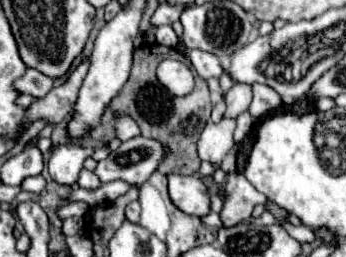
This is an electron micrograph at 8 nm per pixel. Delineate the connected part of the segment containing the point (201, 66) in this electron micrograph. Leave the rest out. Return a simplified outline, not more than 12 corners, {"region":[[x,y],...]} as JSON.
{"region":[[183,42],[175,48],[201,78],[219,78],[221,62],[205,50],[191,50]]}

